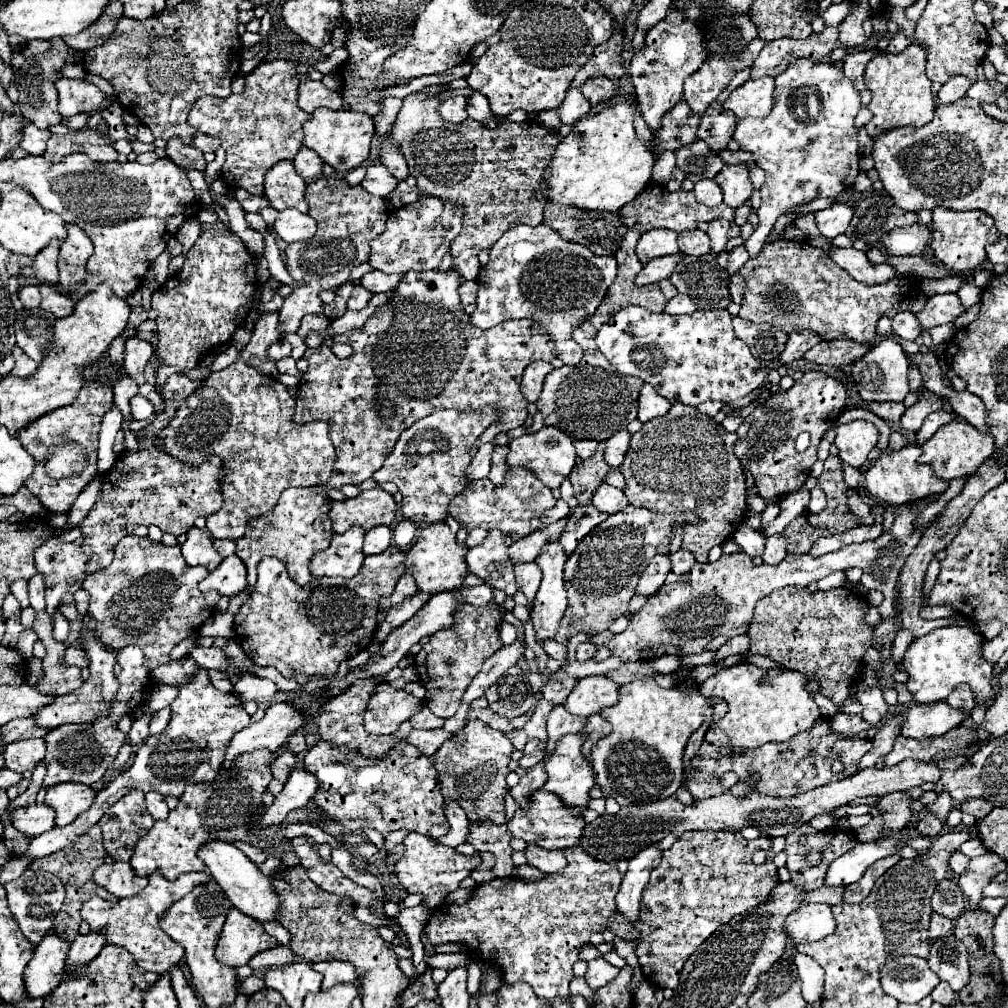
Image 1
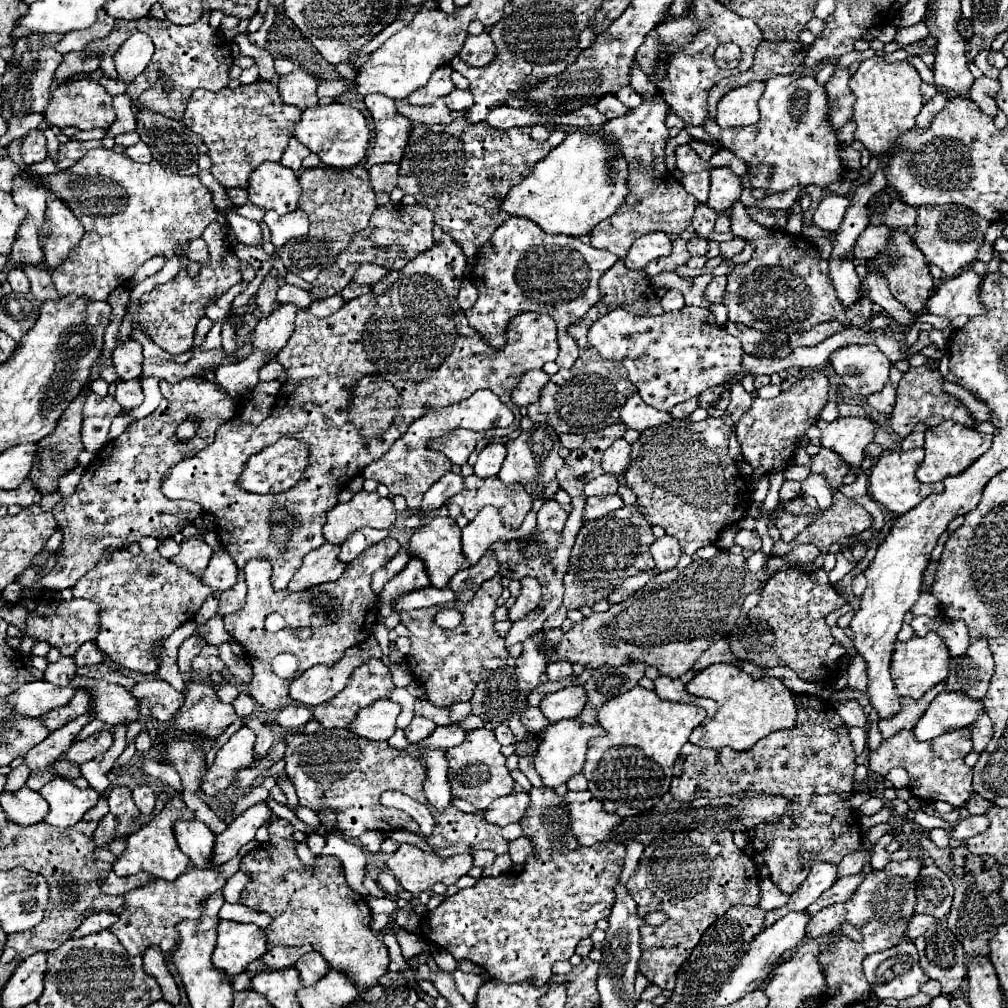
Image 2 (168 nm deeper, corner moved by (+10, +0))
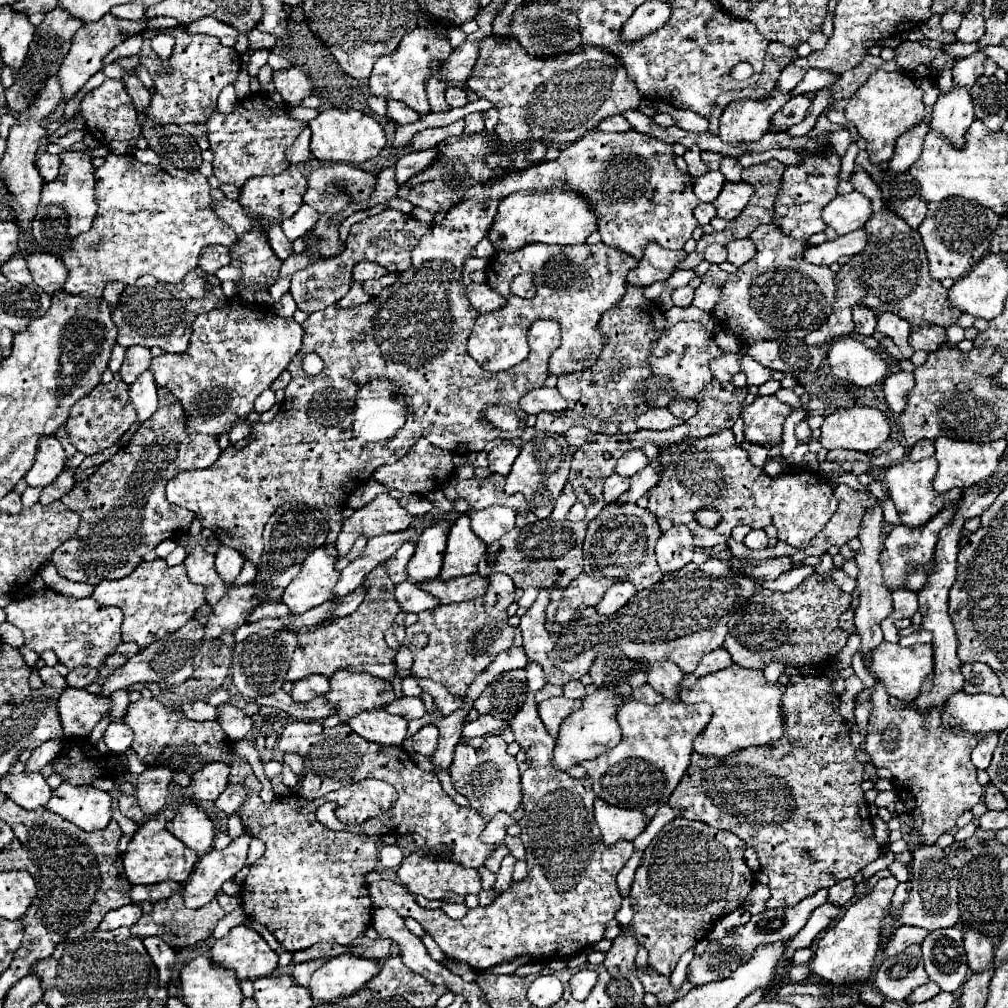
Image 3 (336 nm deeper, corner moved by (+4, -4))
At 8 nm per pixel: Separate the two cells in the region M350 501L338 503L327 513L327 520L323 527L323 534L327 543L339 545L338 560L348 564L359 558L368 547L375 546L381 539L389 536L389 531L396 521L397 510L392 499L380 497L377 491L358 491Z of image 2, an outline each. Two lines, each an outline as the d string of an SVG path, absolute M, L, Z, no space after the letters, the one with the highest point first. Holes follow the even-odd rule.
M358 491L350 501L338 503L327 513L323 534L327 543L341 546L348 534L361 527L392 530L397 510L392 499L380 497L377 491Z
M361 527L348 534L348 537L340 546L338 560L341 563L348 564L353 559L359 558L363 551L367 551L368 547L375 546L381 539L385 539L386 536L389 536L389 530Z

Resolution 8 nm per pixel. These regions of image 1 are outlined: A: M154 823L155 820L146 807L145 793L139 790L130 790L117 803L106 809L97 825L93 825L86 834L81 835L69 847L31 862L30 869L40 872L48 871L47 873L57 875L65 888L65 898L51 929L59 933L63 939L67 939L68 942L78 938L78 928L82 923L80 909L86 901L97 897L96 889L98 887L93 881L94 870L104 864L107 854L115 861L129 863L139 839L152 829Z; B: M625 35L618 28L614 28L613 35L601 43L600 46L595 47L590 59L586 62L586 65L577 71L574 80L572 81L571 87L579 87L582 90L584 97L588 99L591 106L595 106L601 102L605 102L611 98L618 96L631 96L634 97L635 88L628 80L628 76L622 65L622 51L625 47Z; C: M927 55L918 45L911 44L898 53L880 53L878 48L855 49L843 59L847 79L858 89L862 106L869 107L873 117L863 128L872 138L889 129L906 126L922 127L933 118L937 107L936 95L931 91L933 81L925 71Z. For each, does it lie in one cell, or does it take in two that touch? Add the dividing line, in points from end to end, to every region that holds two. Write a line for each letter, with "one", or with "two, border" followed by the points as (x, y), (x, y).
A: two, border (98, 824), (102, 836), (102, 846), (107, 853)
B: two, border (581, 87), (588, 78), (600, 73), (604, 74), (614, 84), (618, 94)
C: two, border (879, 52), (867, 63), (862, 76), (865, 86), (871, 94), (871, 99), (867, 106)

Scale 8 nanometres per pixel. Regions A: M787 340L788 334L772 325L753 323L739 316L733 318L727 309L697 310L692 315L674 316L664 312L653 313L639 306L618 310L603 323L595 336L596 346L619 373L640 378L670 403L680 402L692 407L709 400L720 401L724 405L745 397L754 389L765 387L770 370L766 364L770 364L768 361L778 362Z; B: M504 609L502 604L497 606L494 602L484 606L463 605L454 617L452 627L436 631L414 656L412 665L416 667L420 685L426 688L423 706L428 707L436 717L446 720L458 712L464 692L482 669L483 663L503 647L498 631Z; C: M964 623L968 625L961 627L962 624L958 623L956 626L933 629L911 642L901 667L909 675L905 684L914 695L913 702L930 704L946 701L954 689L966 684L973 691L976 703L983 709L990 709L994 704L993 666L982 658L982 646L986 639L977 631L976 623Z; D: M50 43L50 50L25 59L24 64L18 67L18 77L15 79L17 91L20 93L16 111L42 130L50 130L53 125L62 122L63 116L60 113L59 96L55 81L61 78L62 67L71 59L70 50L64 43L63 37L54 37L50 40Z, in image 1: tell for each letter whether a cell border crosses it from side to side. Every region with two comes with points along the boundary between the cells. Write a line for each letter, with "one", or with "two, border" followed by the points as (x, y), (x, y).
A: two, border (732, 317), (730, 322), (733, 332), (749, 348), (755, 358), (766, 363)
B: one
C: one
D: one

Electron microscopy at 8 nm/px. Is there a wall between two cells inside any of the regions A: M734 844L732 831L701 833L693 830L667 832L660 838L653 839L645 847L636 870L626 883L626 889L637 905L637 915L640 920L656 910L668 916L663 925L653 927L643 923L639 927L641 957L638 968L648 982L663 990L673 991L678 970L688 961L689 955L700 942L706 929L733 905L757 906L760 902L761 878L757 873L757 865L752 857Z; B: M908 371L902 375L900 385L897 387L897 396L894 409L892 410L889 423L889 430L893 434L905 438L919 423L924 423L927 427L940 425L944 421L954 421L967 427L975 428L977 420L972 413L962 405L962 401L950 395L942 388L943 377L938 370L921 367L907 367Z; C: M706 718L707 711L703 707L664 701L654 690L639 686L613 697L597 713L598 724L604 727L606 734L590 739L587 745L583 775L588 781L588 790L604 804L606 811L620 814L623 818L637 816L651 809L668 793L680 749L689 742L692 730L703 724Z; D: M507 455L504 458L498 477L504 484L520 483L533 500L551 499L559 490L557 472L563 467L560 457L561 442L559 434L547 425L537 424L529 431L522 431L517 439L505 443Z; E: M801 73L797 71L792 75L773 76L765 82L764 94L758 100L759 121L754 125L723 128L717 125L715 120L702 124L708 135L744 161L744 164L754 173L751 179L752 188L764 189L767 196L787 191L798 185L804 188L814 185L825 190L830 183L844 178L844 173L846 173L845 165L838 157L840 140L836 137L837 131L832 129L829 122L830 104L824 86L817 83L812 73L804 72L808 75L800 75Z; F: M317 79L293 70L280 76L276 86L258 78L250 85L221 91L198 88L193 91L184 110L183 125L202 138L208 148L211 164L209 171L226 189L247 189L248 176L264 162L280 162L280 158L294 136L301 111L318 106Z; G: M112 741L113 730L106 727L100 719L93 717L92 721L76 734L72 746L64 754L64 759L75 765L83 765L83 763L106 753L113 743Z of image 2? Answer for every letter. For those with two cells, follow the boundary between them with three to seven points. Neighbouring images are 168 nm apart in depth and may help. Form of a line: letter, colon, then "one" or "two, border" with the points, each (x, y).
A: one
B: one
C: one
D: one
E: one
F: two, border (277, 87), (279, 96), (284, 102), (297, 106), (301, 110)
G: two, border (106, 727), (97, 730), (82, 740), (74, 742)

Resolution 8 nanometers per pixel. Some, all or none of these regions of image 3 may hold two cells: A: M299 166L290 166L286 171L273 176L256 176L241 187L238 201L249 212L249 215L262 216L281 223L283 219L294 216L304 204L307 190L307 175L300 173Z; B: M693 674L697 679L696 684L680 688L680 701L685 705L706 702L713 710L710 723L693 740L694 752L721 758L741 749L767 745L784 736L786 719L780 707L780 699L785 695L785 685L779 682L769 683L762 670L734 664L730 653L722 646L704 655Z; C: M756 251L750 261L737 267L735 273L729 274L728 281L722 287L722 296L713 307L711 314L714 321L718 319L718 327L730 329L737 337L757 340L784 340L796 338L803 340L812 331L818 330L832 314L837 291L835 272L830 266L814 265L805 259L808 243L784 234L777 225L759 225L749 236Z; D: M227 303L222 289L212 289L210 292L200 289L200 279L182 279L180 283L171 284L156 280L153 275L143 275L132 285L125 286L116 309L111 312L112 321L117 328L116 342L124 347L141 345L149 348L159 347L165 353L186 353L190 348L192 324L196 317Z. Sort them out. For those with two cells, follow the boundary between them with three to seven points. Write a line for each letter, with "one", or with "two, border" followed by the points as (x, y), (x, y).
A: one
B: two, border (735, 664), (710, 672), (697, 679)
C: one
D: one

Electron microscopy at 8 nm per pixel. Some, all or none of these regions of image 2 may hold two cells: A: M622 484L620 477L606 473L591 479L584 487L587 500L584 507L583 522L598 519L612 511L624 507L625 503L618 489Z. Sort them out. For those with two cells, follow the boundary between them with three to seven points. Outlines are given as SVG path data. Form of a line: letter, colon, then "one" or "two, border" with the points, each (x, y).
A: two, border (617, 492), (593, 495), (587, 498)

